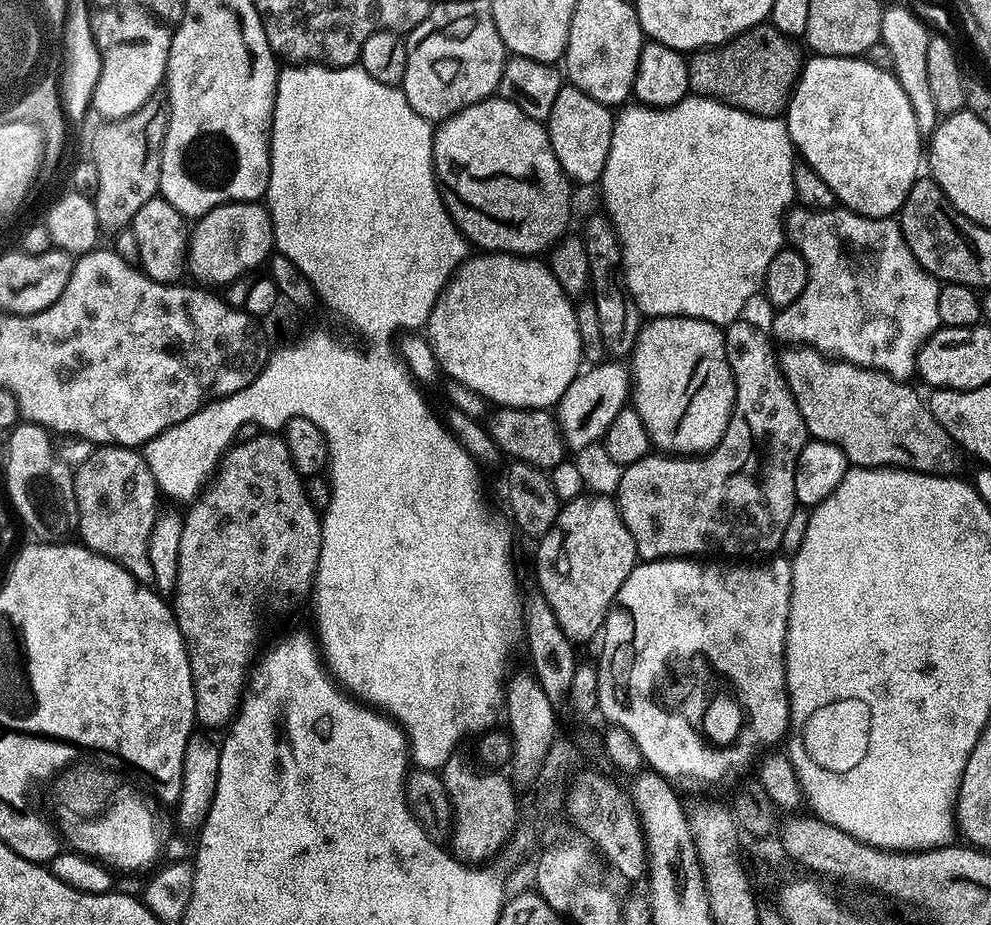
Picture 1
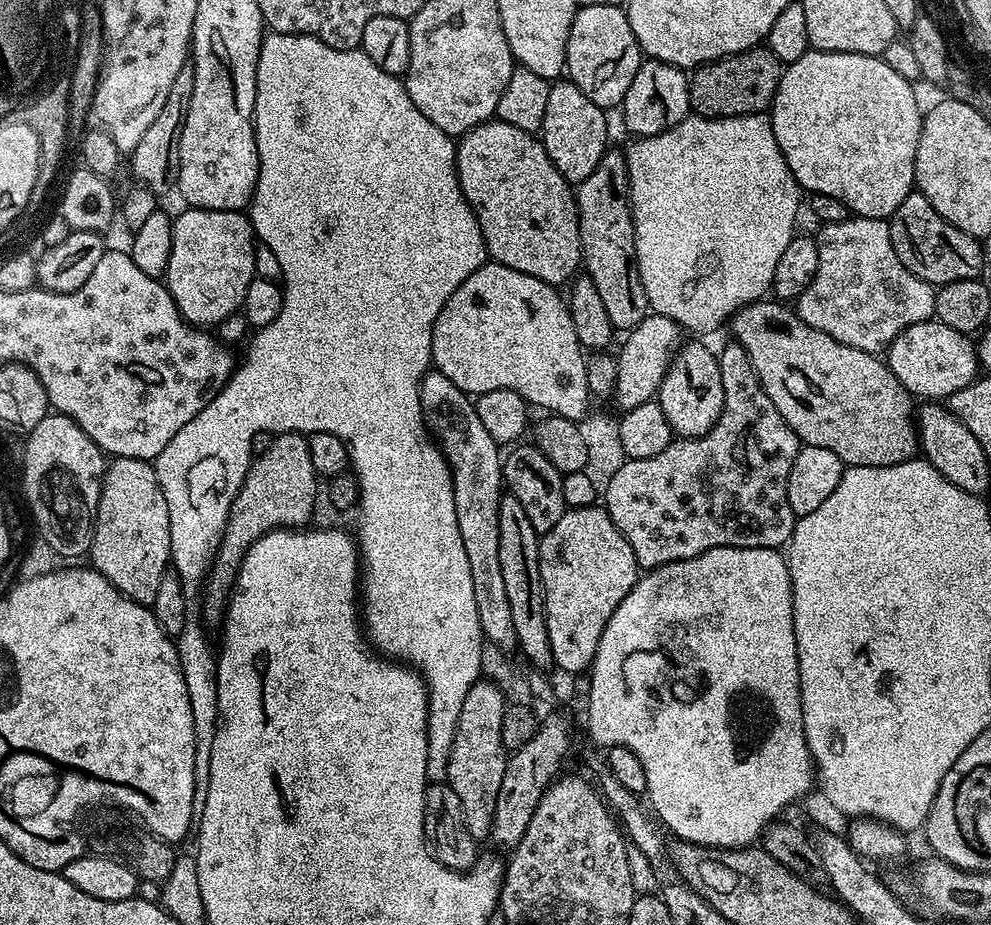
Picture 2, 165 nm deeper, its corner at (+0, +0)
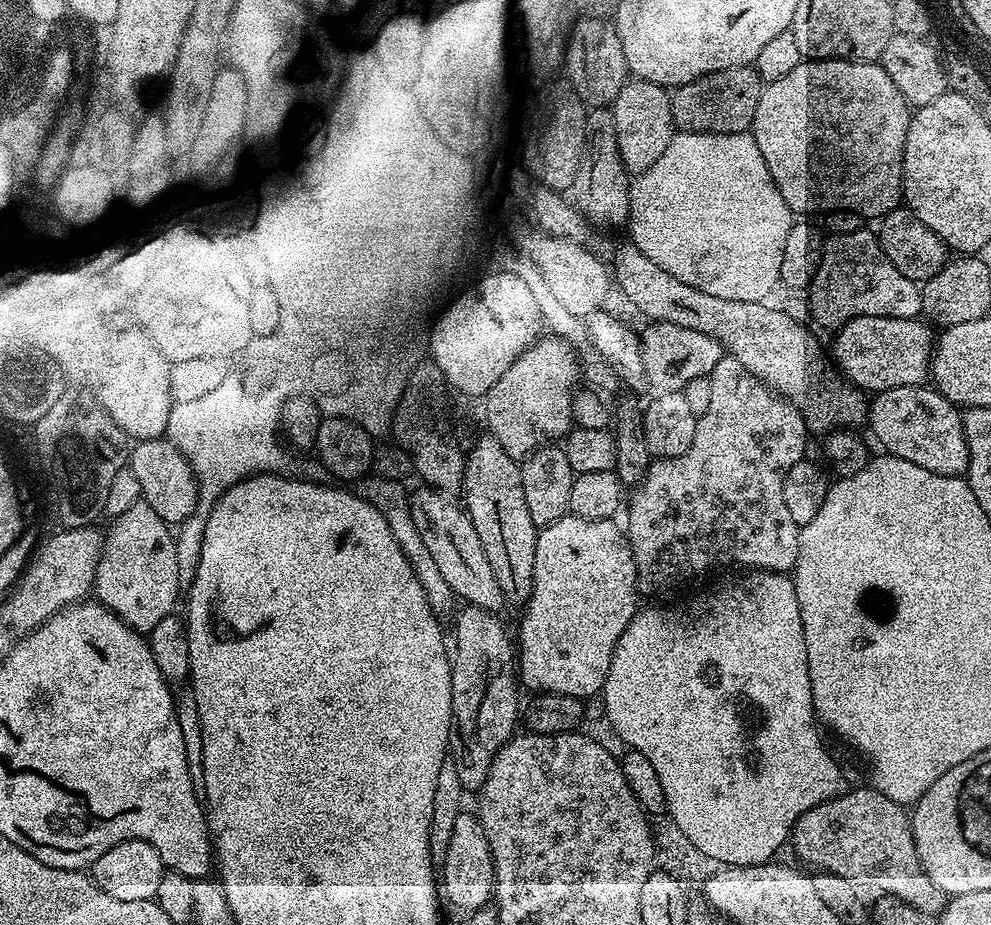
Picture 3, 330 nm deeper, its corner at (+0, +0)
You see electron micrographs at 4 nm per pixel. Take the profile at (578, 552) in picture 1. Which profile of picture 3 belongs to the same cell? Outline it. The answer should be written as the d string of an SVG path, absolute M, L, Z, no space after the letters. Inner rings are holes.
M571 514L554 522L550 526L539 529L536 538L536 553L534 554L534 578L532 579L532 597L528 600L523 609L524 617L520 620L520 652L518 648L518 680L521 685L528 688L540 688L541 693L554 696L578 696L589 698L601 691L606 682L606 674L610 670L612 655L616 649L618 638L626 630L626 626L631 622L632 617L638 611L638 585L636 582L636 567L632 557L632 547L628 545L628 537L625 529L616 525L615 519L611 520L583 520Z

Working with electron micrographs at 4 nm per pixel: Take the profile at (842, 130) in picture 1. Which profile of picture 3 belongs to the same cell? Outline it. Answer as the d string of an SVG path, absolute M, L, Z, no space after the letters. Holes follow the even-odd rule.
M808 58L803 64L798 65L790 74L786 74L781 80L771 81L765 87L762 94L762 102L756 115L754 135L768 165L772 170L772 177L780 187L780 193L786 202L792 207L793 213L800 212L838 212L843 209L846 212L857 212L858 215L871 218L883 218L895 208L901 207L904 194L904 147L906 146L906 134L908 133L908 122L910 119L910 105L904 95L898 90L886 74L883 63L865 62L862 60L834 60L831 58Z

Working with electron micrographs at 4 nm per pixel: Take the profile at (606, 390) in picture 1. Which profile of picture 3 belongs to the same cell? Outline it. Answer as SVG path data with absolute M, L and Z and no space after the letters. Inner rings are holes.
M652 322L647 325L648 329L643 329L642 343L644 345L644 365L648 375L648 383L657 393L683 392L684 387L694 378L699 376L711 377L714 366L718 366L722 355L722 345L710 334L702 334L698 330L686 330L686 326L677 324L665 324L663 322Z

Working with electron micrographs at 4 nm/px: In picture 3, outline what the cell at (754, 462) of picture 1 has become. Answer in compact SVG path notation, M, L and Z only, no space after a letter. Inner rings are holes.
M731 354L721 355L718 366L714 366L710 377L710 410L706 410L697 419L697 430L694 432L694 440L690 448L678 457L670 457L668 460L657 459L649 464L648 473L645 474L642 483L635 485L632 501L627 501L628 524L626 523L626 535L628 545L632 547L632 557L636 567L636 582L638 592L641 597L656 596L659 592L664 592L667 588L676 588L683 580L688 580L692 572L708 572L711 568L716 568L719 564L741 564L744 570L759 570L762 572L781 572L788 574L796 567L798 558L798 542L800 541L800 528L790 518L790 513L786 510L786 502L782 502L782 486L786 482L786 474L799 460L805 459L808 448L810 433L804 416L799 409L792 406L783 396L772 391L759 376L754 375L750 370L738 362L738 358Z

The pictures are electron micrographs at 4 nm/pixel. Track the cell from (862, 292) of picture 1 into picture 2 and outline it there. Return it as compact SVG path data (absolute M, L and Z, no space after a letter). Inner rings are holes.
M852 214L833 224L824 224L821 229L814 236L818 246L818 270L808 289L794 304L794 311L802 322L806 322L814 330L830 334L830 338L834 338L839 344L880 354L899 332L905 332L912 324L933 319L936 288L922 278L910 274L910 270L902 266L898 254L894 254L890 230L885 221Z

